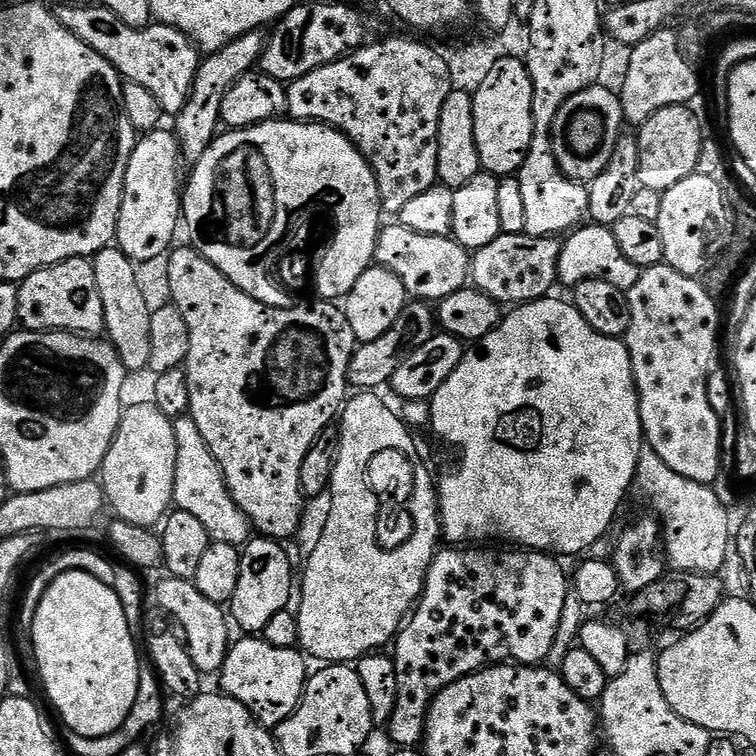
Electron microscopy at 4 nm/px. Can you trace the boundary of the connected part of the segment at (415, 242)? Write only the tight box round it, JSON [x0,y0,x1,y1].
[375,222,472,302]

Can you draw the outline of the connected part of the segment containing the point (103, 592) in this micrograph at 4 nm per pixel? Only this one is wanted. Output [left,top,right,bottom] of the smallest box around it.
[32,570,141,740]

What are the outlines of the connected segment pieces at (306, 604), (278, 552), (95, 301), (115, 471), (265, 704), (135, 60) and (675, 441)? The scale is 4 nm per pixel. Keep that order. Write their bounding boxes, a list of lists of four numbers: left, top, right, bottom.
[[295,480,442,664],[230,538,294,634],[16,256,103,336],[98,402,178,528],[218,638,310,730],[55,3,202,114],[626,264,720,485]]

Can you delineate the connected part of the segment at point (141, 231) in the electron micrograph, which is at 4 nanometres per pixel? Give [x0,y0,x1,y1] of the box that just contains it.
[115,130,182,262]

